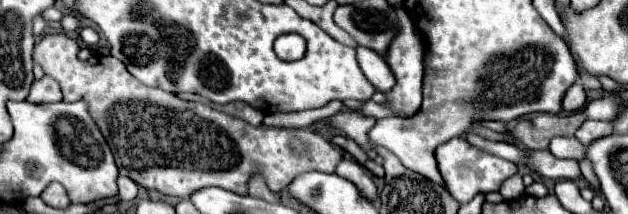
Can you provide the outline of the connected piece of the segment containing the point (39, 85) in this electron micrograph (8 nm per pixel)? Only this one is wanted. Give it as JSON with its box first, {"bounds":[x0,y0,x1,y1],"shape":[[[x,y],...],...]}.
{"bounds":[27,75,61,103],"shape":[[[45,75],[41,81],[35,81],[31,85],[31,93],[29,93],[27,101],[29,103],[55,103],[55,101],[61,101],[61,89],[59,89],[55,79]]]}

